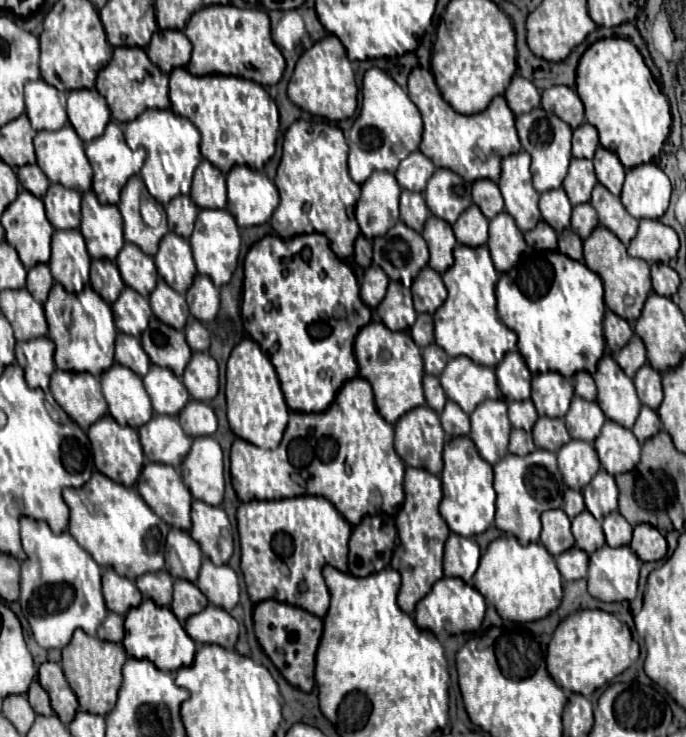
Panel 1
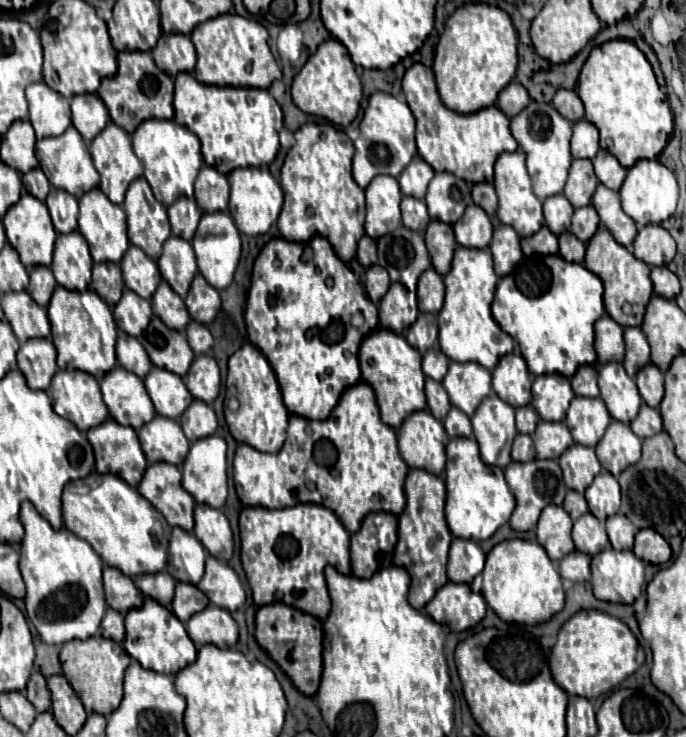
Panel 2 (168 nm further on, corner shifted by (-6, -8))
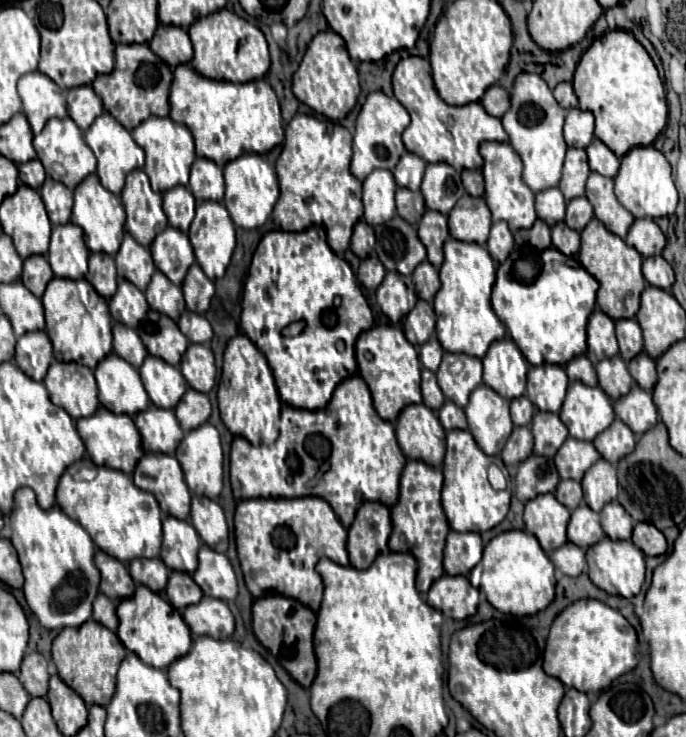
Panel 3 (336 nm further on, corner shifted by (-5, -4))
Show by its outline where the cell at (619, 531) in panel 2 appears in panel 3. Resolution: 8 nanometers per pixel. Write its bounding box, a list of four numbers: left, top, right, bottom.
[600,500,634,540]

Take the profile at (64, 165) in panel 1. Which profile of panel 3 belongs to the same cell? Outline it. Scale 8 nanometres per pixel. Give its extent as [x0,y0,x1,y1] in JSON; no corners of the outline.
[34,116,96,190]

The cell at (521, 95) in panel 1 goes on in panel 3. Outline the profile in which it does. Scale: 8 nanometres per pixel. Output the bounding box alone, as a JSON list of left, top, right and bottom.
[480,84,508,118]

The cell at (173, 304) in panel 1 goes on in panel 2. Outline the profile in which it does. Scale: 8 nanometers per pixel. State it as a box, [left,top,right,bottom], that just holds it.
[151,282,191,332]

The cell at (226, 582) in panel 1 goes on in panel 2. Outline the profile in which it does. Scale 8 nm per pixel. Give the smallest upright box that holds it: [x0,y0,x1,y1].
[197,556,245,612]

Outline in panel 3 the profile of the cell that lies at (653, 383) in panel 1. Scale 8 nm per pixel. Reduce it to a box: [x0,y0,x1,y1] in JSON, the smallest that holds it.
[628,352,656,390]

